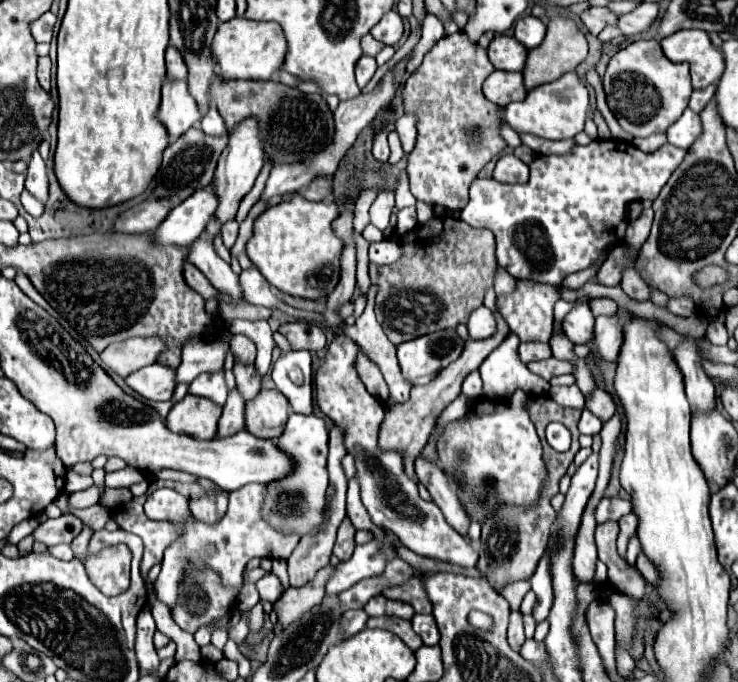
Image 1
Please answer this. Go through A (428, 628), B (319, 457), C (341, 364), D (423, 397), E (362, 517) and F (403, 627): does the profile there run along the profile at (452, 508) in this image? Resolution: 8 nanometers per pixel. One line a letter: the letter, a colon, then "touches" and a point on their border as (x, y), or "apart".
A: apart
B: apart
C: touches (448, 523)
D: touches (414, 469)
E: apart
F: apart

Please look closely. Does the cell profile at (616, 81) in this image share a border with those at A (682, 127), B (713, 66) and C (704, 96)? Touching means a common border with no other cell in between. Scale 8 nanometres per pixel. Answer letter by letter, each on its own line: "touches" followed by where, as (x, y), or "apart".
A: touches (676, 120)
B: touches (677, 62)
C: touches (689, 97)

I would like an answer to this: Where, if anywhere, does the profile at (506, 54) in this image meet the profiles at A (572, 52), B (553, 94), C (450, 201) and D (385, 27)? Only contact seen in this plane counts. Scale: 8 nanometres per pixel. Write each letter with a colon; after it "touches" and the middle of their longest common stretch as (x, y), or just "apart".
A: touches (526, 60)
B: apart
C: touches (490, 60)
D: apart

